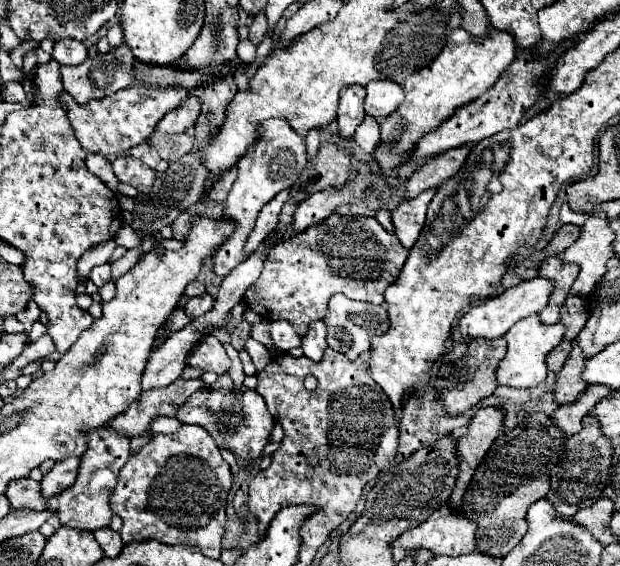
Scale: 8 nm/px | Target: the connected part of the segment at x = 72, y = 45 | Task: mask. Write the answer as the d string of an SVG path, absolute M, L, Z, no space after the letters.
M65 38L65 40L55 42L53 58L59 64L79 64L87 58L87 48L83 46L83 42L79 42L75 38Z

